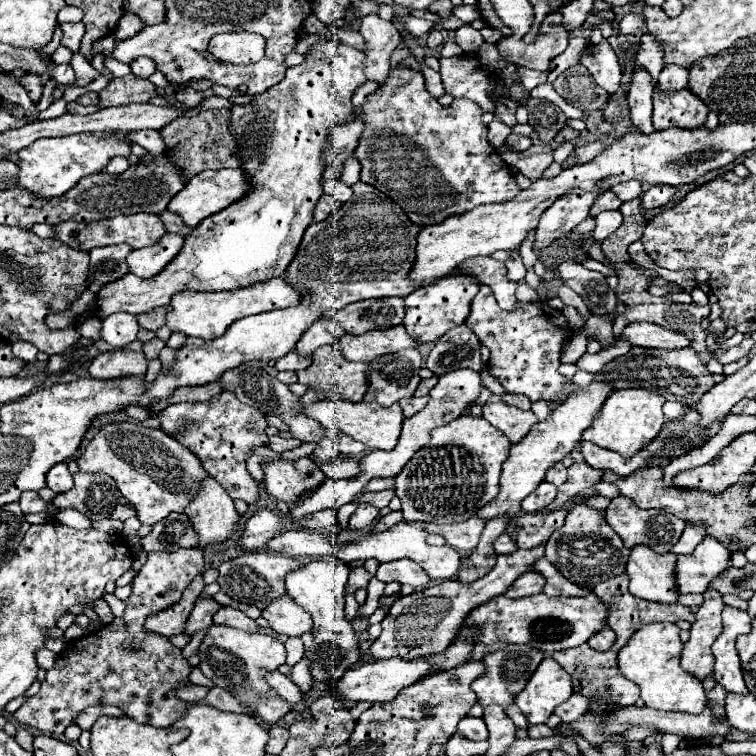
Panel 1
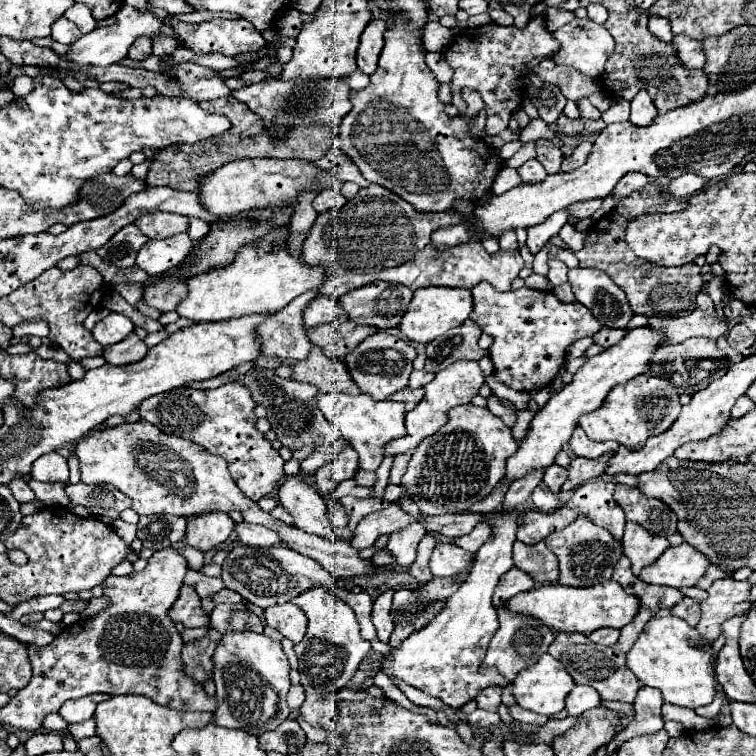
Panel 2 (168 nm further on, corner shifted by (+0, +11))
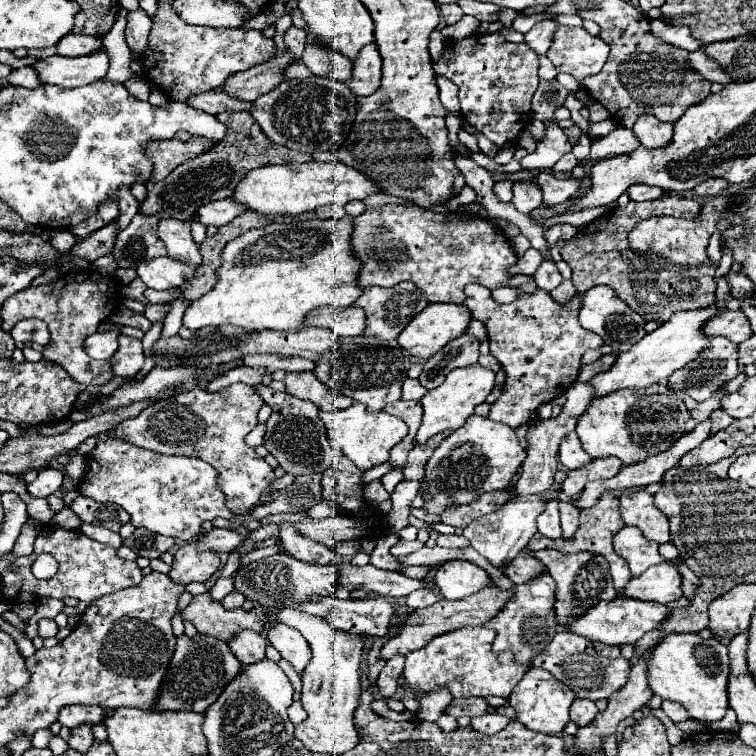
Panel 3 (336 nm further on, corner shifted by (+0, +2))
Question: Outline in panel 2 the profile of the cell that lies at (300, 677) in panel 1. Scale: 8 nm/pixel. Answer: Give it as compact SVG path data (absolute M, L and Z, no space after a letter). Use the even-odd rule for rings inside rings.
M301 715L297 717L297 721L299 721L299 725L303 727L303 731L307 733L307 739L309 739L309 741L313 741L313 743L329 741L329 735L327 735L323 729L315 729L315 727L311 727L307 721L303 721L303 719L301 719Z

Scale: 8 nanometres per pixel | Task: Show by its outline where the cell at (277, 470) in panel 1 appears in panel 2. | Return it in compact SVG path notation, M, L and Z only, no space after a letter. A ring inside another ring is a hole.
M287 477L279 487L279 503L291 513L293 525L311 535L331 539L333 527L325 511L325 503L315 487L307 485L307 479Z

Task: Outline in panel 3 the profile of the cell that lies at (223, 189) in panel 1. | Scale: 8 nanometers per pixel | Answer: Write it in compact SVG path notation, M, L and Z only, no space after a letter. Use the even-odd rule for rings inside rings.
M339 160L331 162L307 162L307 164L283 164L283 166L261 166L245 174L237 188L233 190L231 200L243 204L247 210L265 214L265 216L297 216L319 206L339 204L345 206L351 200L363 200L365 196L379 192L379 188L357 170L345 166Z

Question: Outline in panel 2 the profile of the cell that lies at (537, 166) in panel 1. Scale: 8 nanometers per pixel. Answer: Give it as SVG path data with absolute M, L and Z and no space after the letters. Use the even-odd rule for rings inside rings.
M537 159L527 161L527 163L521 165L517 171L519 171L523 183L539 183L539 181L543 181L543 179L547 177L547 171L543 169L543 165L541 165Z

